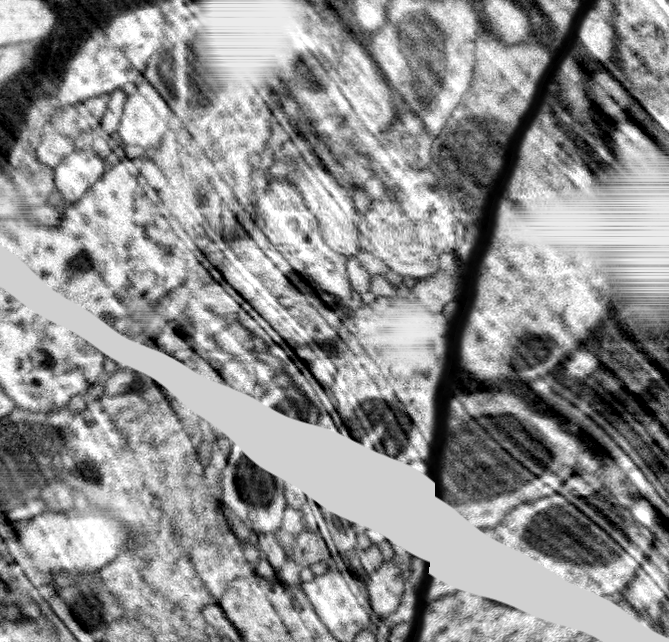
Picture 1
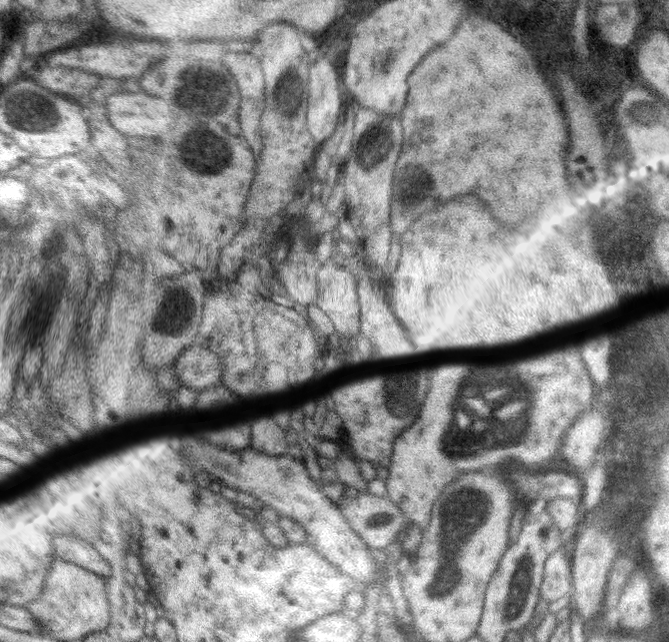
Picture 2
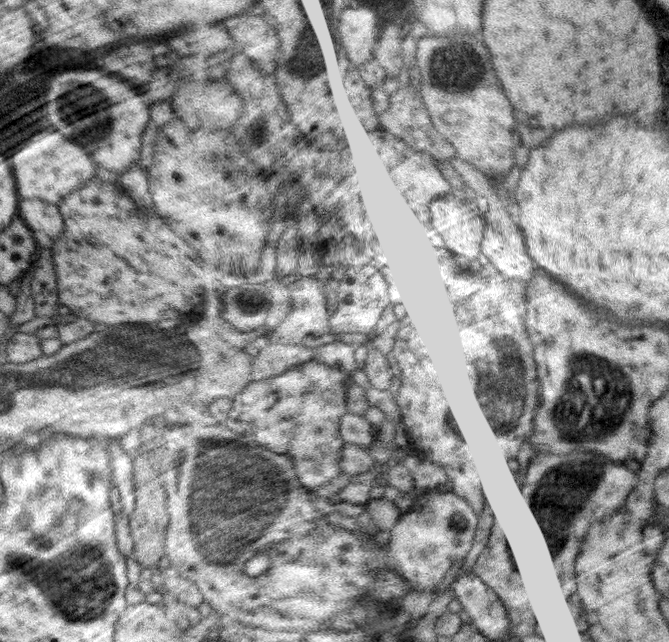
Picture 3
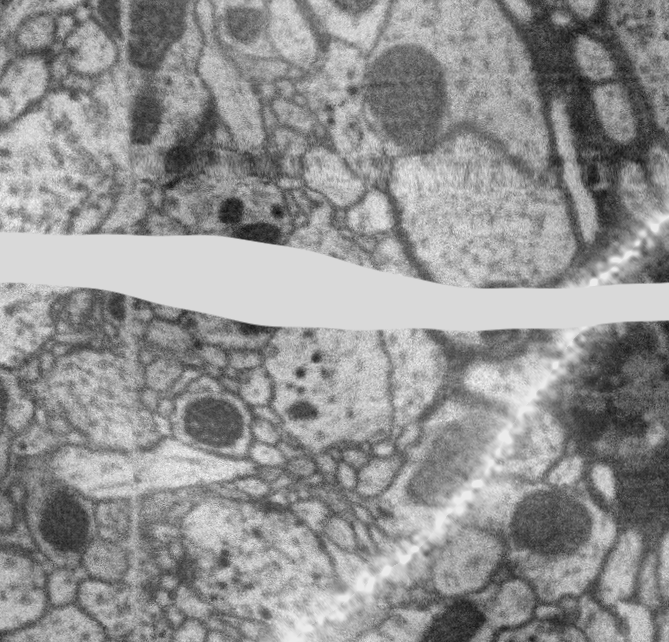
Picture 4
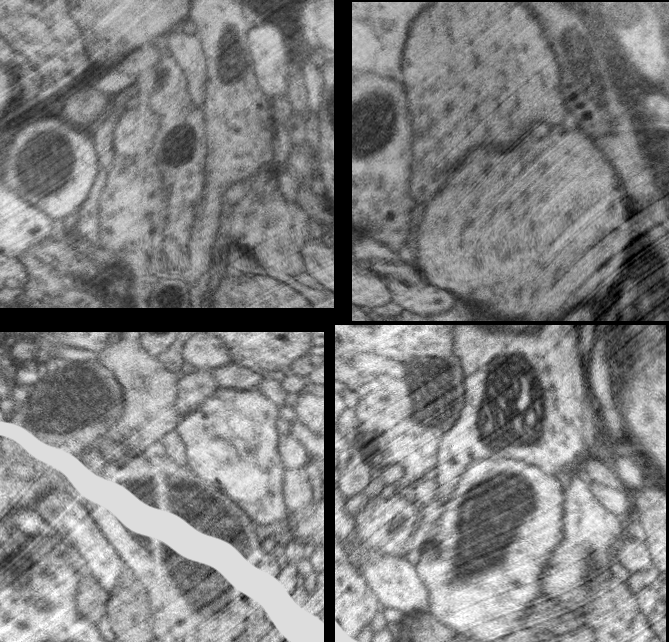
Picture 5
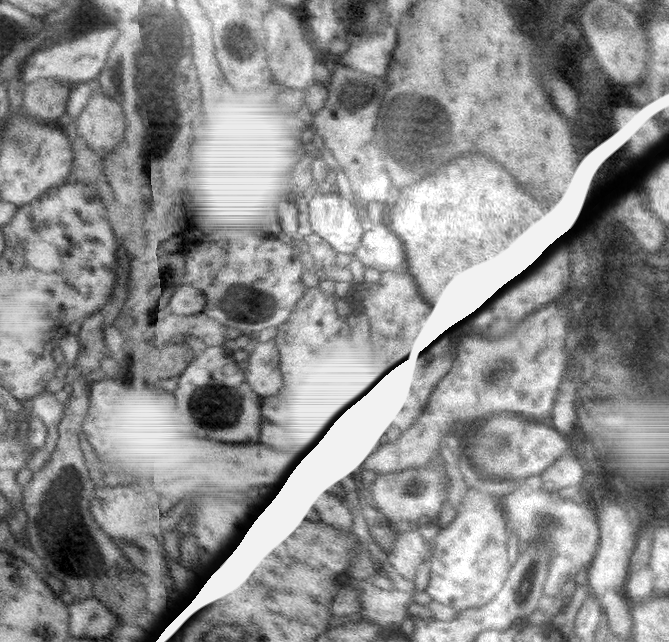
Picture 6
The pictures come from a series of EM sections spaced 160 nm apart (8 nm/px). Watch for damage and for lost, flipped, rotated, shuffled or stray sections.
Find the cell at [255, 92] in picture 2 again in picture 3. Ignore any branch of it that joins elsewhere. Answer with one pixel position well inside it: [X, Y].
[256, 37]

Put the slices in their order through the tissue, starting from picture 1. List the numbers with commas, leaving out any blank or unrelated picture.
1, 4, 6, 2, 5, 3

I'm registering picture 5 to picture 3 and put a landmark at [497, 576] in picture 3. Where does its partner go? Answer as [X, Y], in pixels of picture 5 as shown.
[441, 571]

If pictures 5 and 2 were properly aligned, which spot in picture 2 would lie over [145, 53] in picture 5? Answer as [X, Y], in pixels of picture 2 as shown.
[173, 49]

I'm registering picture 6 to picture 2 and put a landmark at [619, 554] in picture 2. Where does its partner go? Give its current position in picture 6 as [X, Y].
[642, 501]

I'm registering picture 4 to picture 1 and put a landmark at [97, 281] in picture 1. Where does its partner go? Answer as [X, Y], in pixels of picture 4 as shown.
[29, 212]

